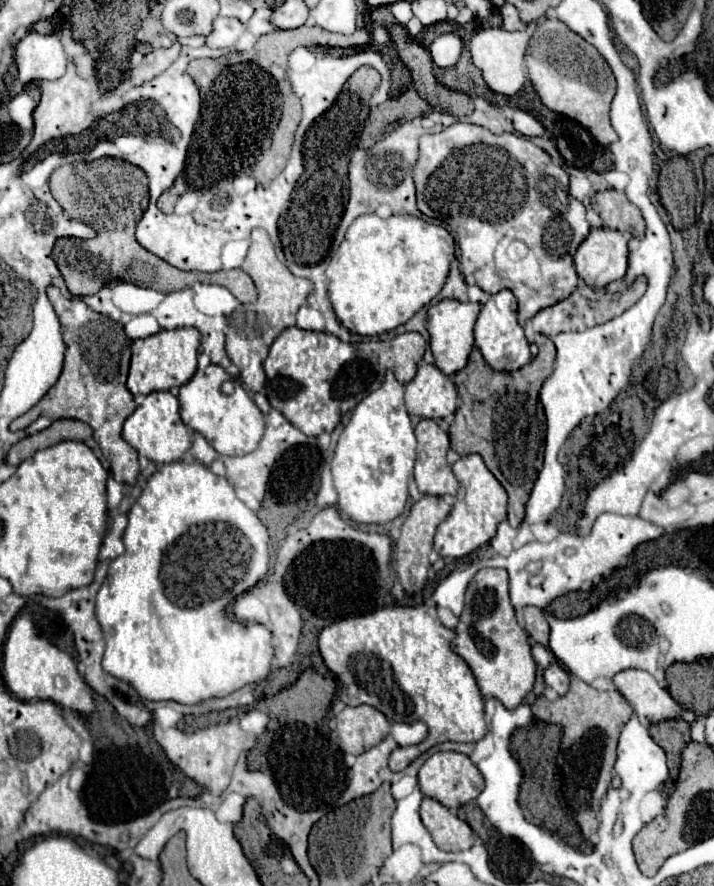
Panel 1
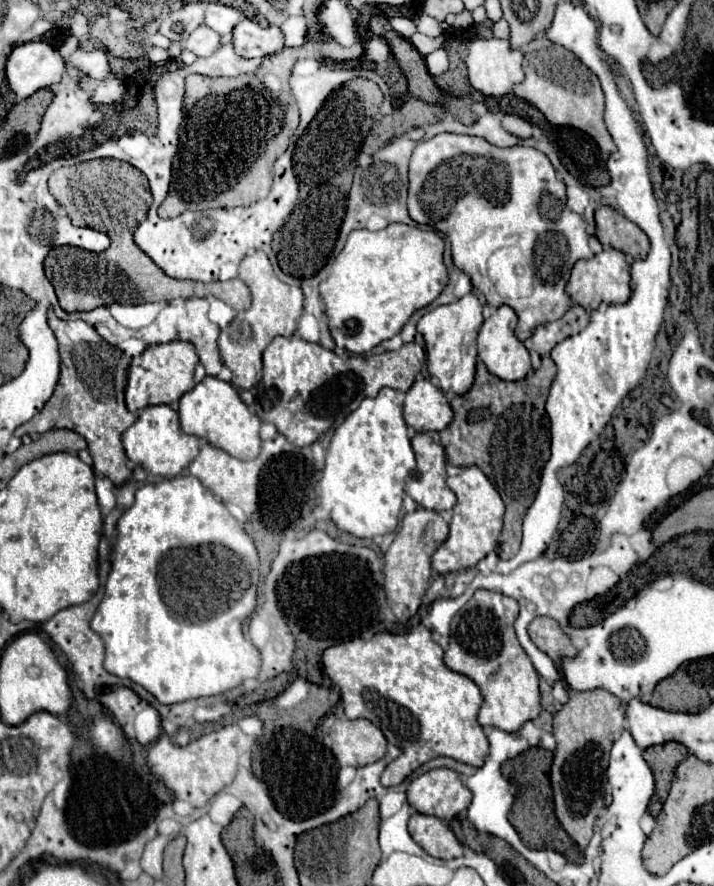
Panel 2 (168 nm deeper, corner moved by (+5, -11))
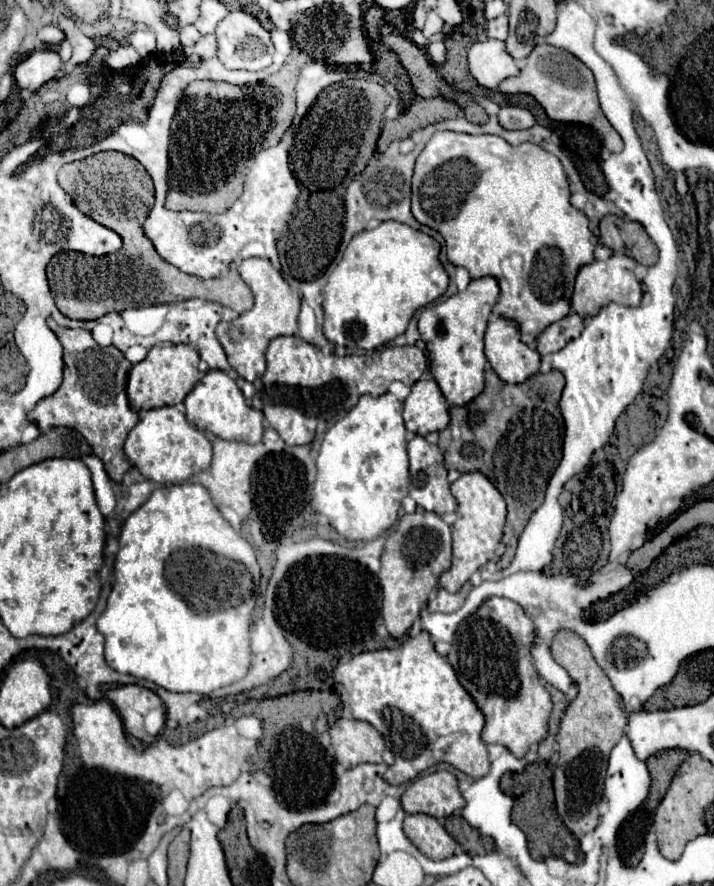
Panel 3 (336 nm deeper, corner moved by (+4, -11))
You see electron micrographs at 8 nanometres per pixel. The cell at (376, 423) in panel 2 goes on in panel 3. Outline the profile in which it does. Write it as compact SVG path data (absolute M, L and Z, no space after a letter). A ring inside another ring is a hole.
M362 395L358 405L346 417L336 421L324 435L316 457L318 475L312 487L310 509L326 515L330 525L348 541L368 541L390 529L398 517L402 499L408 495L408 453L406 453L406 427L402 421L402 403L392 395L380 397Z

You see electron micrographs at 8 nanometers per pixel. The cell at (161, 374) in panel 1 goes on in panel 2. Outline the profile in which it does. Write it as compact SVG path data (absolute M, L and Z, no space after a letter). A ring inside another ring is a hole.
M171 341L163 345L153 345L141 355L133 357L129 365L129 383L125 389L125 403L131 413L149 407L149 405L169 405L173 401L179 401L187 391L195 387L193 373L195 365L199 363L199 357L195 353L195 347L185 341Z

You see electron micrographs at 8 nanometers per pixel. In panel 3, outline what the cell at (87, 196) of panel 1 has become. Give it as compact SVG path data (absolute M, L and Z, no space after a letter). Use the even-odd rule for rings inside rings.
M102 151L102 153L90 155L86 159L66 163L58 173L58 183L62 185L62 189L66 193L74 193L72 195L74 205L82 213L88 213L88 217L96 219L102 225L108 225L112 231L120 233L120 237L124 241L122 249L112 253L112 255L90 257L90 255L68 251L68 253L58 253L50 261L48 269L52 269L52 281L54 281L52 291L54 291L56 307L60 309L62 315L66 315L70 319L90 321L90 319L104 317L106 313L112 313L112 311L124 311L124 309L130 309L130 307L144 307L144 305L156 305L156 303L172 303L172 301L192 299L192 297L216 301L216 303L226 305L226 307L230 307L238 313L246 313L248 309L252 309L252 291L248 289L248 285L244 285L244 281L240 281L240 275L236 273L236 269L230 269L230 273L226 277L200 279L200 277L182 273L180 269L176 269L174 265L170 265L168 261L164 261L156 253L152 241L144 235L144 227L142 227L152 205L154 205L154 185L152 185L148 171L134 157L124 155L120 151Z

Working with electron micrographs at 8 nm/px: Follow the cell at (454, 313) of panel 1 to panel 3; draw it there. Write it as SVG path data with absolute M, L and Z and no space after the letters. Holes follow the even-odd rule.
M480 277L472 279L464 291L448 297L442 303L428 305L420 313L418 331L426 343L430 371L440 385L448 405L462 407L478 397L484 389L484 367L488 361L484 355L484 331L498 295L500 287L496 277Z

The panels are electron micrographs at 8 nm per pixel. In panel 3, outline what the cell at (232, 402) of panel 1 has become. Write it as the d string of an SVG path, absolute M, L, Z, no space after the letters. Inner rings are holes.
M208 371L200 383L186 395L186 417L190 423L194 423L198 429L208 431L220 439L228 441L248 441L258 443L264 433L264 413L252 409L242 391L238 389L236 381L230 379L224 371Z

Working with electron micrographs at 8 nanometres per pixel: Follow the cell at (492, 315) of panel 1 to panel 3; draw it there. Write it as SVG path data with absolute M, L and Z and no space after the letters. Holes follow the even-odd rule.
M492 319L484 343L484 353L504 383L522 383L538 373L540 355L520 341L518 325L512 319Z

